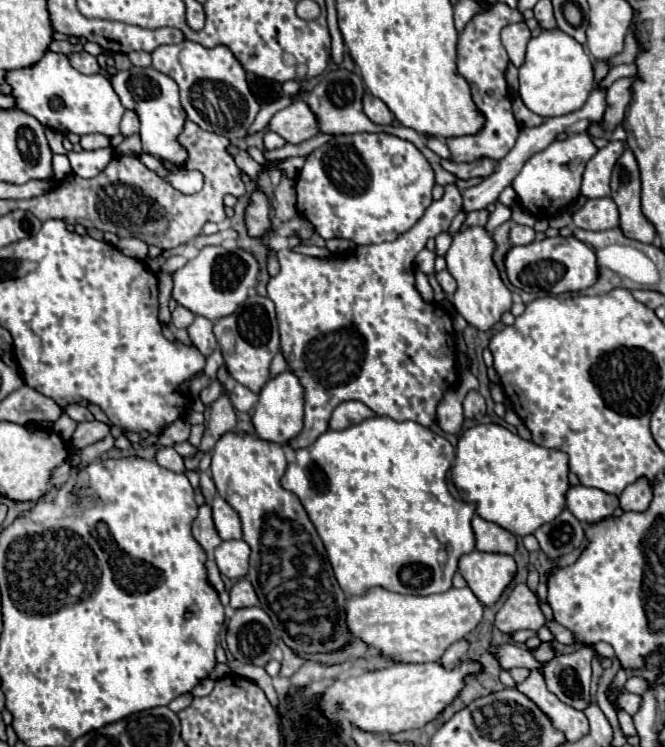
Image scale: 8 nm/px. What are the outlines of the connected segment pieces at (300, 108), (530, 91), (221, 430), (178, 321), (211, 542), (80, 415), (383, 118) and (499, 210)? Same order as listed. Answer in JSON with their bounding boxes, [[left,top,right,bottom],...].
[[267,100,319,144],[519,28,595,118],[199,390,237,452],[171,306,195,328],[193,504,221,556],[65,404,93,422],[363,92,393,126],[486,201,511,225]]

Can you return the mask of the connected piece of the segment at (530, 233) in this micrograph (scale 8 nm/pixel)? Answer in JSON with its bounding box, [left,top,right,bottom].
[511,224,535,244]

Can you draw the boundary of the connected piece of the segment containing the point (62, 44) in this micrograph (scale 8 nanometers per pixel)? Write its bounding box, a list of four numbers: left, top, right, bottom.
[51,40,83,55]

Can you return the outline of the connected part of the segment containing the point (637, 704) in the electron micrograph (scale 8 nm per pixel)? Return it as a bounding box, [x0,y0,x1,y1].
[619,692,641,716]

